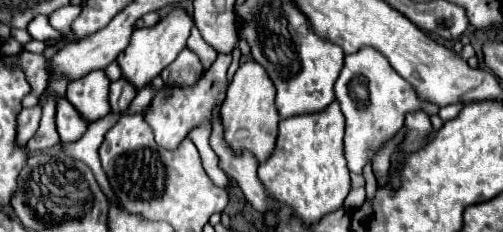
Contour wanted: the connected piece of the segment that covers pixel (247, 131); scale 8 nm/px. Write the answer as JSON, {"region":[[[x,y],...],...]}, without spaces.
{"region":[[[256,61],[242,63],[240,69],[236,71],[232,83],[228,85],[226,99],[220,109],[224,139],[236,155],[240,155],[242,151],[250,151],[258,159],[258,163],[262,163],[274,151],[276,135],[278,135],[278,121],[280,121],[280,115],[274,107],[274,97],[276,97],[276,91],[268,79],[264,67],[258,65]]]}

